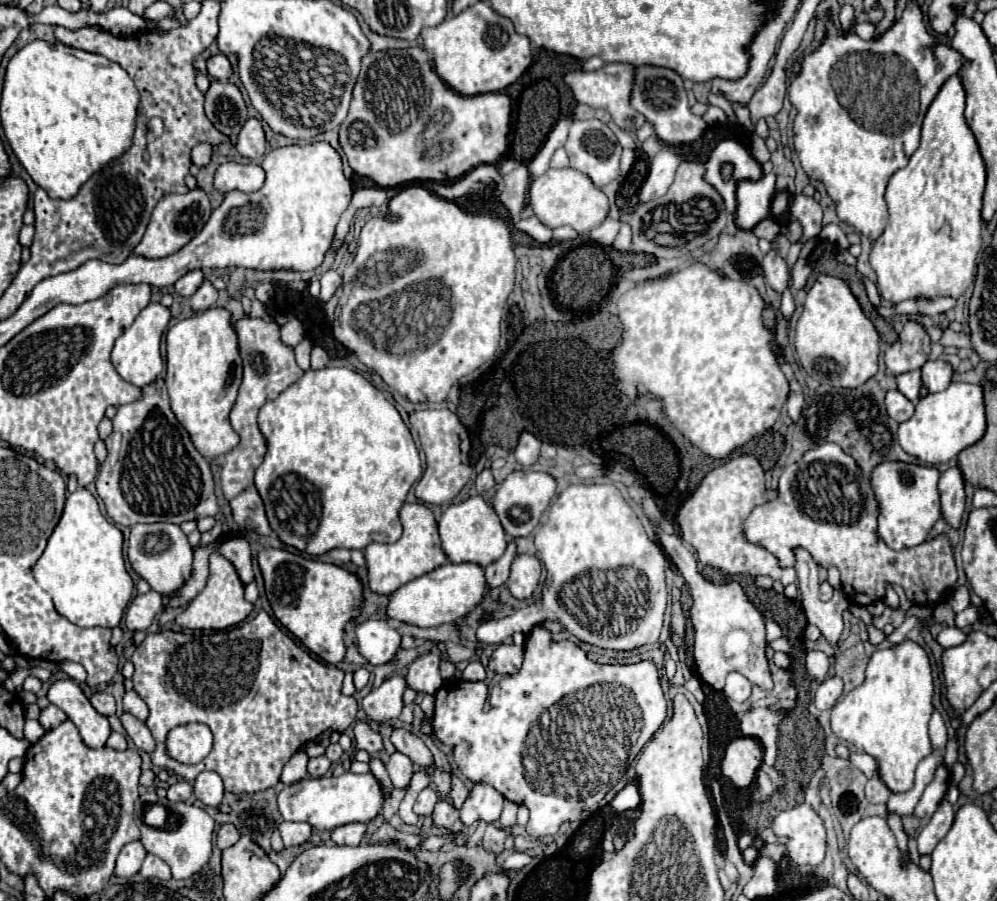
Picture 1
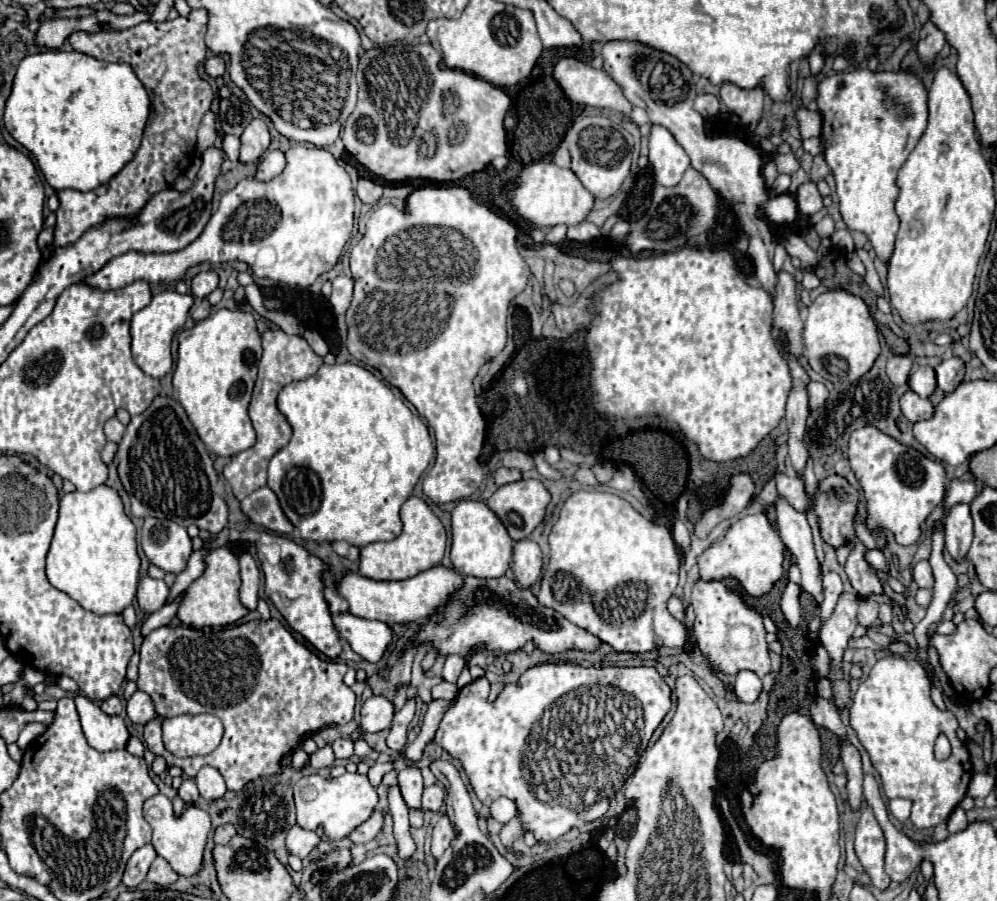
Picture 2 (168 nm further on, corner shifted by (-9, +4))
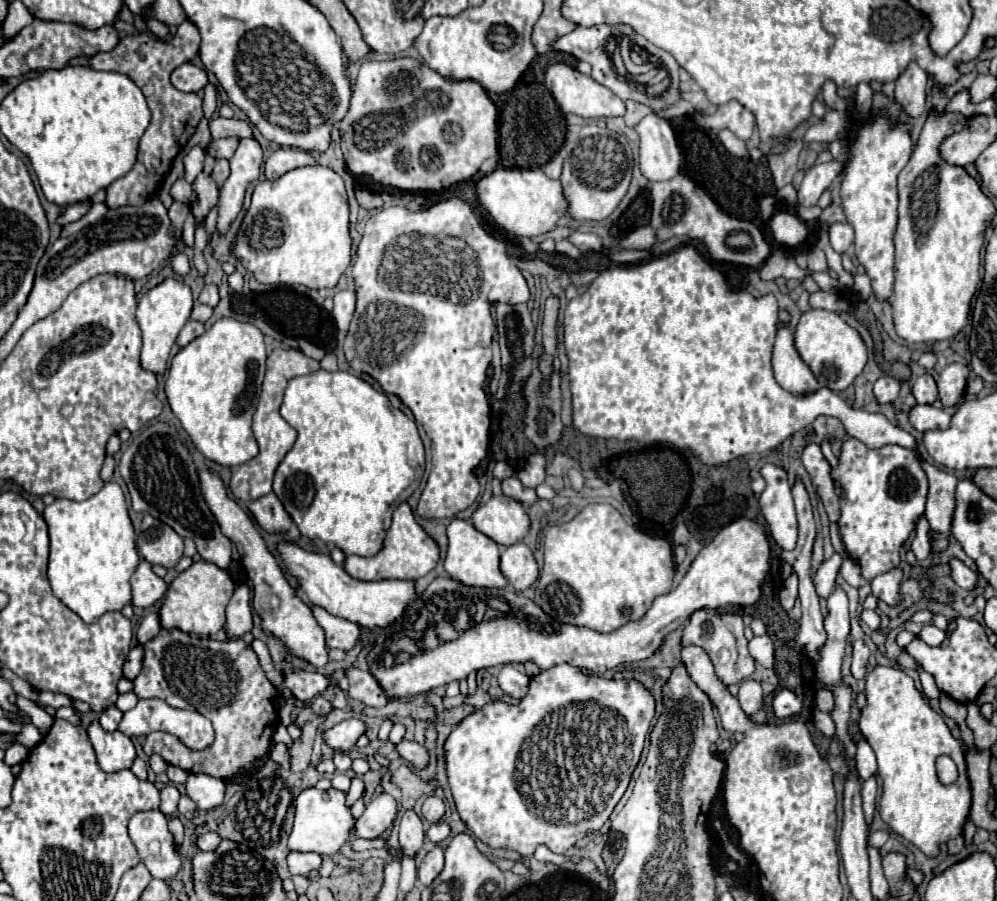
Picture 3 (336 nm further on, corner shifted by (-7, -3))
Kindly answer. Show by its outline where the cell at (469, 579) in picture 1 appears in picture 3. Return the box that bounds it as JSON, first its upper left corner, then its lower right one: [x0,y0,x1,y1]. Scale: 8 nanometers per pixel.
[277,541,417,627]

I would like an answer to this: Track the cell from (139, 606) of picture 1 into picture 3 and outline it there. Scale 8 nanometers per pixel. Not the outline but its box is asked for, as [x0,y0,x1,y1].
[131,559,167,609]

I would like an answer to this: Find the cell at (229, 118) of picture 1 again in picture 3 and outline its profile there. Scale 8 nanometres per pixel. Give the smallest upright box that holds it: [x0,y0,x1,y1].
[209,119,253,139]

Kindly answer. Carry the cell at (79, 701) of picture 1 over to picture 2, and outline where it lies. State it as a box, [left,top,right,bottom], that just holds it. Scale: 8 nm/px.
[73,694,129,752]

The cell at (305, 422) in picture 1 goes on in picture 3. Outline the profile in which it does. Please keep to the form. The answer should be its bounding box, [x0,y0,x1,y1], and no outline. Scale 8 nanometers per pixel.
[273,369,425,557]

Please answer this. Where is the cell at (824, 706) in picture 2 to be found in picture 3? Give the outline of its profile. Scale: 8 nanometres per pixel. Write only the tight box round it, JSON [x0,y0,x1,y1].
[813,711,835,737]

